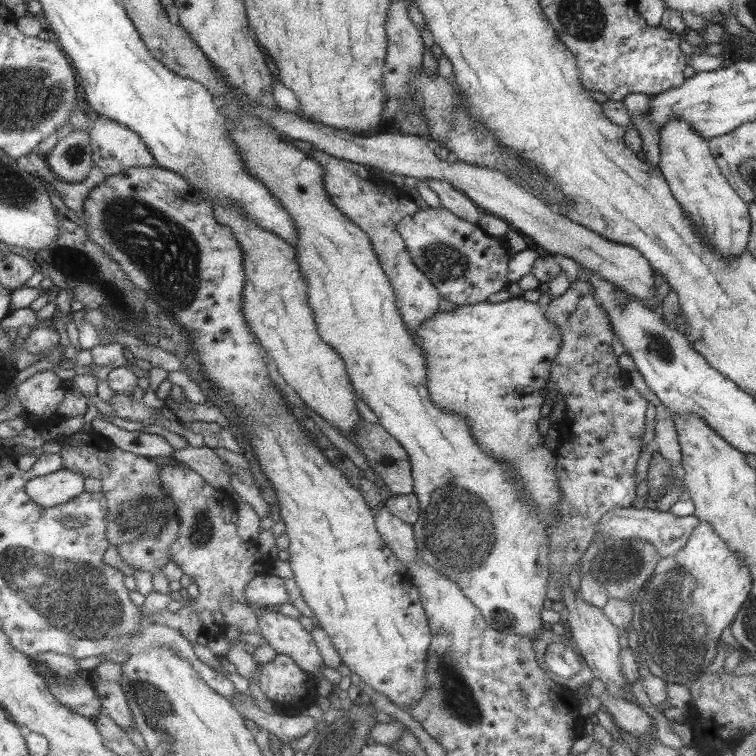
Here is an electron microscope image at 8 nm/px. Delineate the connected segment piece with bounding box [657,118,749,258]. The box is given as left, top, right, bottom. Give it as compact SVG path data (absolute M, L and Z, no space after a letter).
M682 119L668 121L658 132L660 160L658 170L669 184L670 192L679 206L687 212L686 218L693 223L698 236L723 258L737 258L745 251L749 239L749 216L747 204L717 170L707 150L707 142L701 140L689 123Z

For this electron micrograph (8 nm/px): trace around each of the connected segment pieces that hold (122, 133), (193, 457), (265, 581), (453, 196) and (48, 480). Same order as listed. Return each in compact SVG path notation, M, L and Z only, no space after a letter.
M92 115L93 124L89 128L91 147L94 148L94 164L103 174L125 173L128 169L157 166L154 156L145 146L142 139L127 127L112 122L110 119Z
M189 445L171 451L170 457L199 474L211 488L234 492L233 487L229 485L229 475L225 471L226 463L219 459L211 448L205 445L202 447Z
M266 574L247 582L245 596L246 606L250 609L258 609L258 606L267 607L287 603L288 595L283 580Z
M427 179L425 184L433 192L436 192L441 207L451 211L451 214L456 215L458 218L465 219L466 222L476 225L482 209L474 205L473 201L469 200L467 196L442 180Z
M70 470L33 477L26 482L26 494L42 507L64 506L67 501L80 496L83 490L82 475Z

